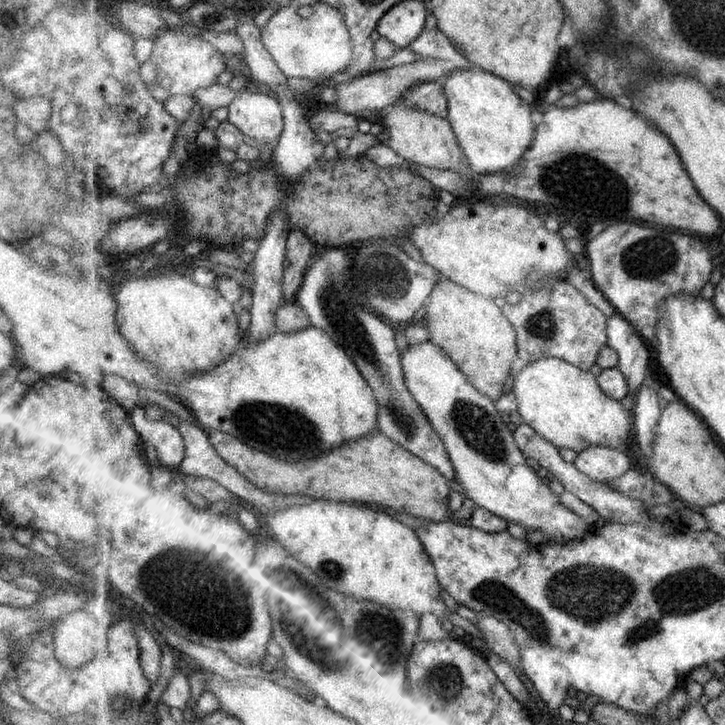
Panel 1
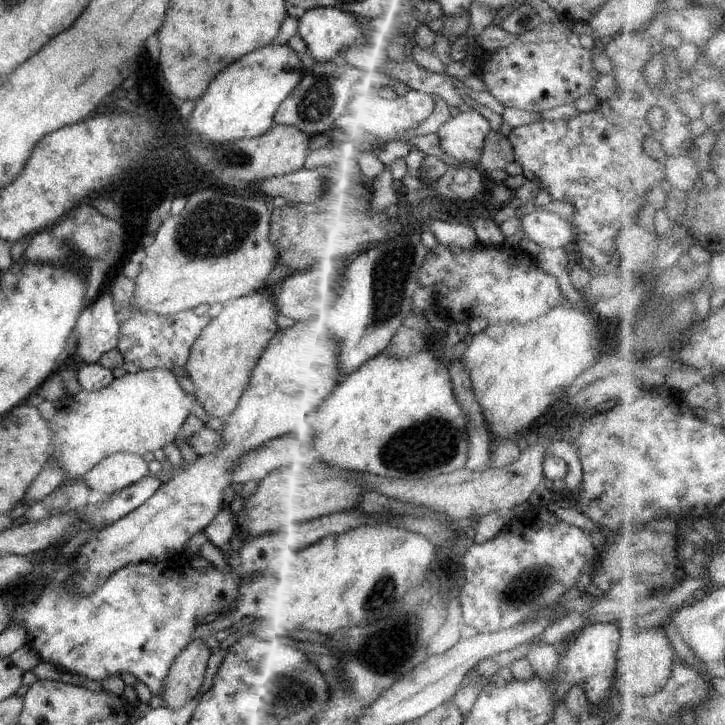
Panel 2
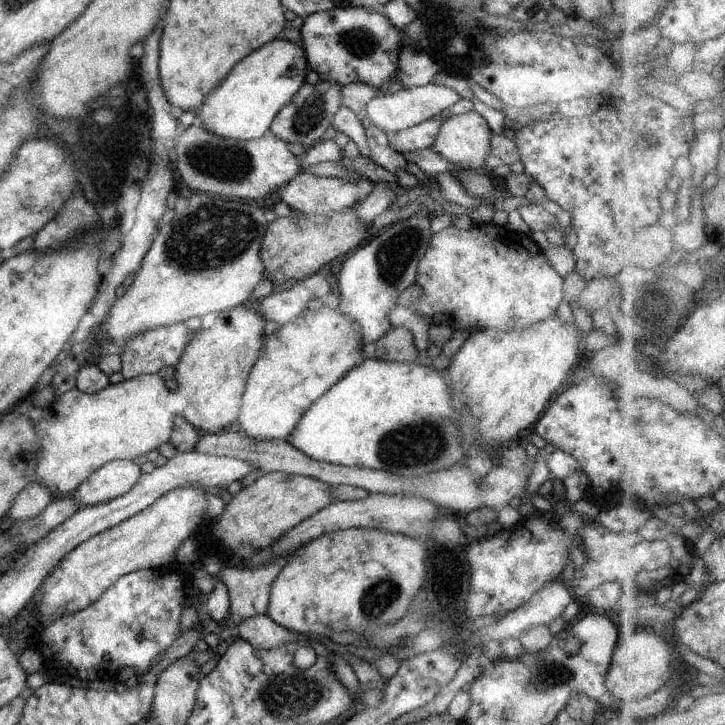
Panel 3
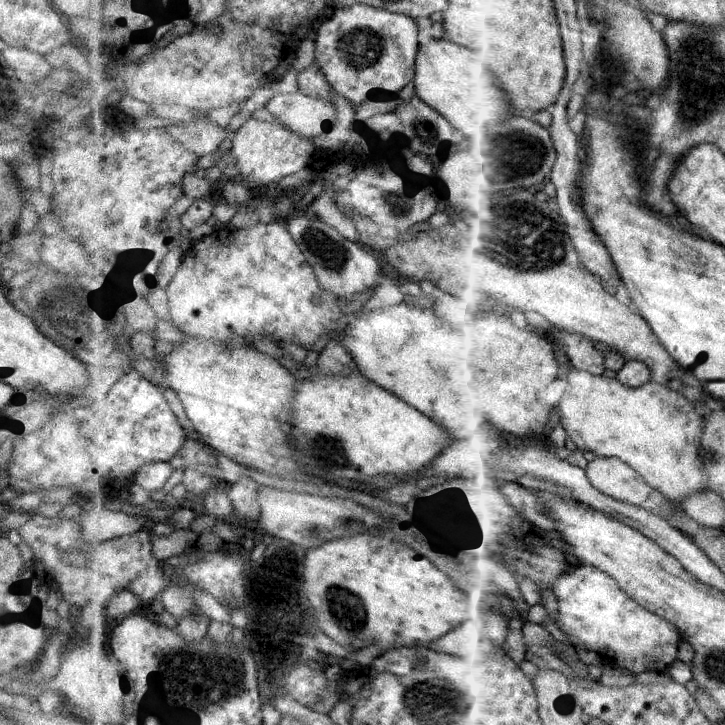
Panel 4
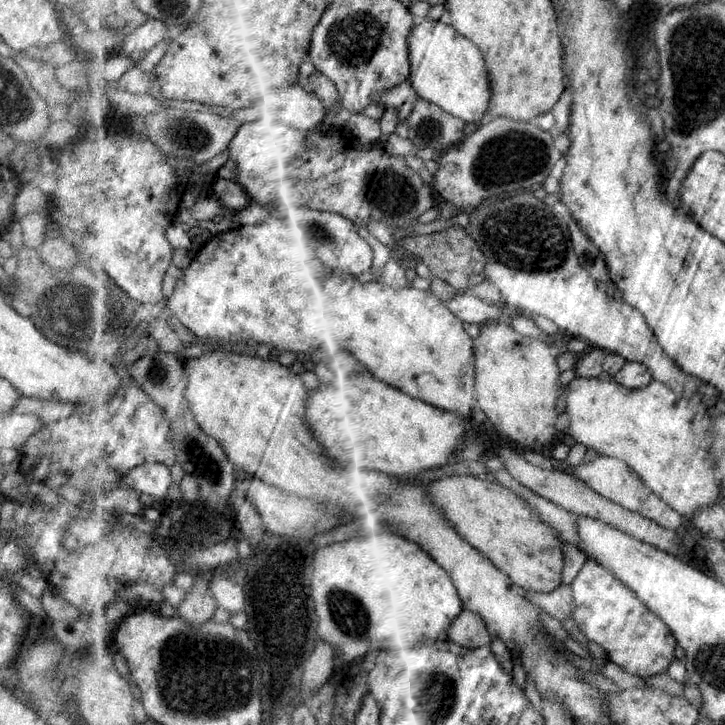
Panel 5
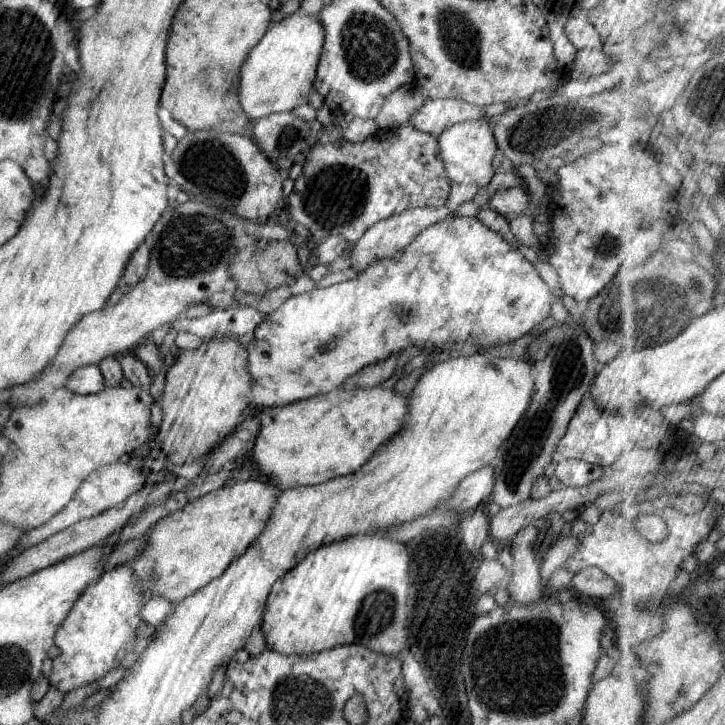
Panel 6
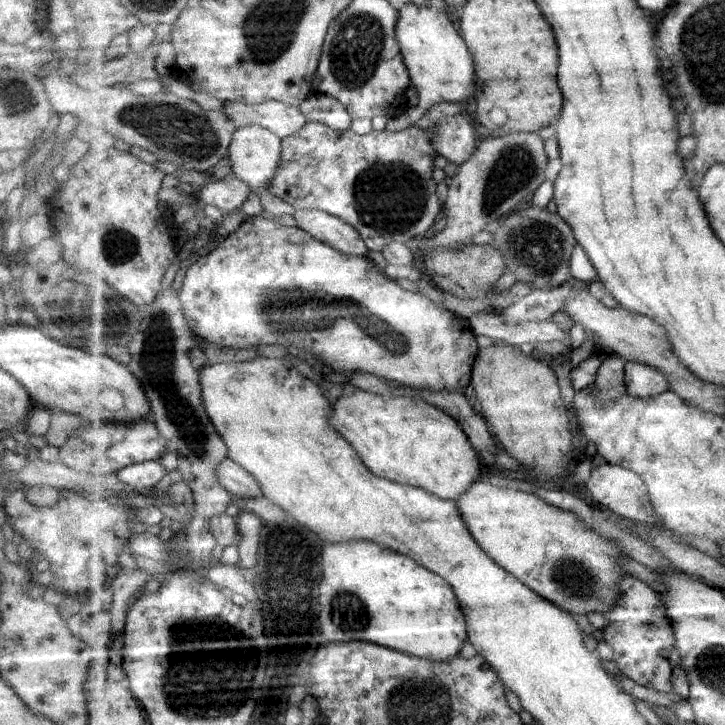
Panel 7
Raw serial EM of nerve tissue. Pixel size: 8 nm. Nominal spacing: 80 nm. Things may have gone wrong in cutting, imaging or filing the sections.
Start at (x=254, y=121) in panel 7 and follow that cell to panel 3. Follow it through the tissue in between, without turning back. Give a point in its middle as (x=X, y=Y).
(x=391, y=113)

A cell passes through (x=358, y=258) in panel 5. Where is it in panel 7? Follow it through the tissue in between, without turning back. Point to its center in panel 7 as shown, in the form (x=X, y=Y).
(x=332, y=230)

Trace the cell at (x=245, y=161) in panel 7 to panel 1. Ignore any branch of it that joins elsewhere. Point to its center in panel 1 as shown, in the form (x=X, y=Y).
(x=260, y=116)

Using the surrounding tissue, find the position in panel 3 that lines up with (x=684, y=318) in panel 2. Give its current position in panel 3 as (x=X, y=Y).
(x=685, y=313)

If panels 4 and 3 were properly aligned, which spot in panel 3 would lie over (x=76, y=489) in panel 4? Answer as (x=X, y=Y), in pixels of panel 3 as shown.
(x=648, y=484)

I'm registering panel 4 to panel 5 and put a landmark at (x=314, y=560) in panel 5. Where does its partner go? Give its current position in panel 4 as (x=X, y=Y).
(x=313, y=560)

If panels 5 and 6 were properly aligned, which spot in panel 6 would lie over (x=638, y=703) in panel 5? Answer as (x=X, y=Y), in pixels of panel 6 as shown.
(x=85, y=708)

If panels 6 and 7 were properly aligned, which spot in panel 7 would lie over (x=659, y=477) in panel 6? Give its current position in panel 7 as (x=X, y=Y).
(x=65, y=477)

